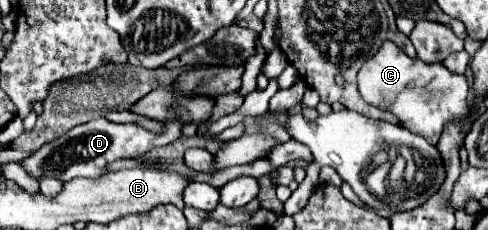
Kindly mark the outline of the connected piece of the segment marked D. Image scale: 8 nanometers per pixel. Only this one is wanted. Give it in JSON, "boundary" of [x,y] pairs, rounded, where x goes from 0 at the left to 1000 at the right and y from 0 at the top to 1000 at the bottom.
{"boundary":[[[215,513],[186,522],[178,539],[145,557],[141,574],[133,574],[113,617],[80,643],[64,687],[55,687],[47,704],[47,730],[64,765],[72,765],[76,783],[88,765],[105,765],[105,774],[117,774],[125,791],[150,783],[158,765],[203,774],[207,757],[215,757],[215,722],[227,713],[232,696],[289,678],[301,652],[309,652],[314,635],[342,635],[342,626],[367,609],[371,557],[375,557],[371,522],[342,522],[334,574],[297,565],[289,539],[232,539]]]}

